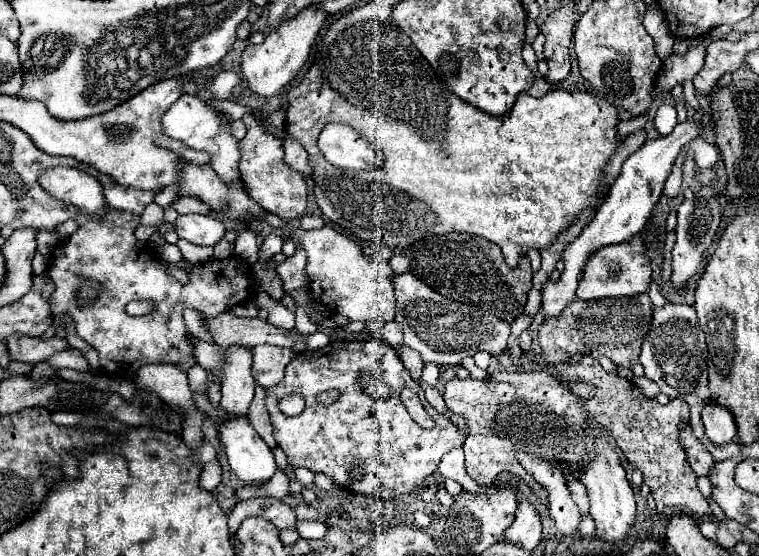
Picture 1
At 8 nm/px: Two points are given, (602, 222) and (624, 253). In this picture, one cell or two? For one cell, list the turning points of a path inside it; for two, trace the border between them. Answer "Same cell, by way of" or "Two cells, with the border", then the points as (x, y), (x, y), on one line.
Two cells, with the border (579, 284), (586, 265), (589, 263), (591, 256), (595, 255), (595, 252), (606, 247), (612, 247), (615, 244), (630, 243), (635, 236), (639, 235)

